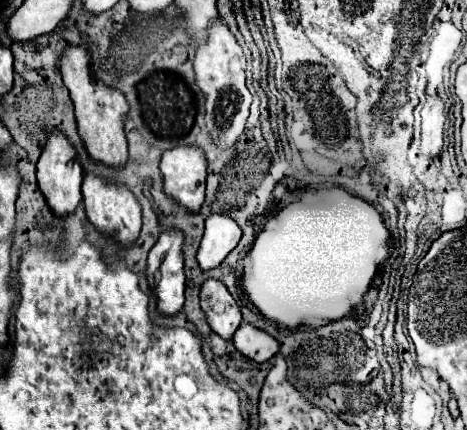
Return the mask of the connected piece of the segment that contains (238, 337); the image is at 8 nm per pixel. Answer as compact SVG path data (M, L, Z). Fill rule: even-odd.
M241 324L233 336L233 344L237 348L237 352L241 352L245 358L263 364L267 362L271 356L275 356L279 352L279 344L273 336L269 336L263 330L253 328L251 324Z

